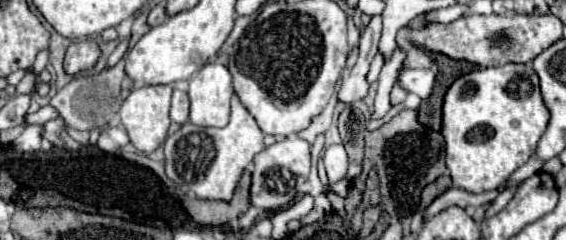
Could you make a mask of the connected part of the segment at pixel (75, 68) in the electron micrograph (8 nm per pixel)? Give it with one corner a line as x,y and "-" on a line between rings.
82,39
76,41
68,47
66,57
64,57
64,71
74,77
74,75
82,75
94,69
94,65
98,63
102,51
100,45
92,39

